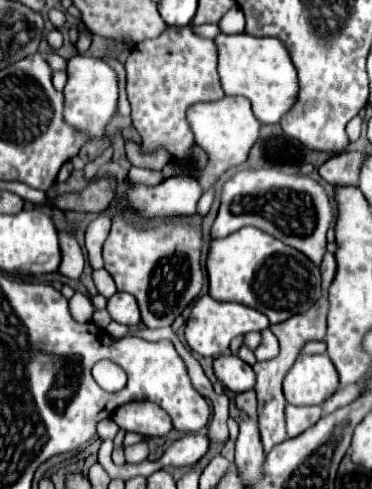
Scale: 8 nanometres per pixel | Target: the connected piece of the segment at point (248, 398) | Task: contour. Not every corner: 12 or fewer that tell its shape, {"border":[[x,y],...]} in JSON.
{"border":[[255,391],[237,395],[239,409],[257,419],[257,395]]}

